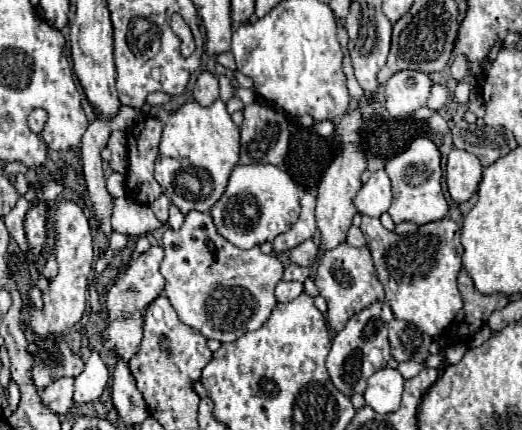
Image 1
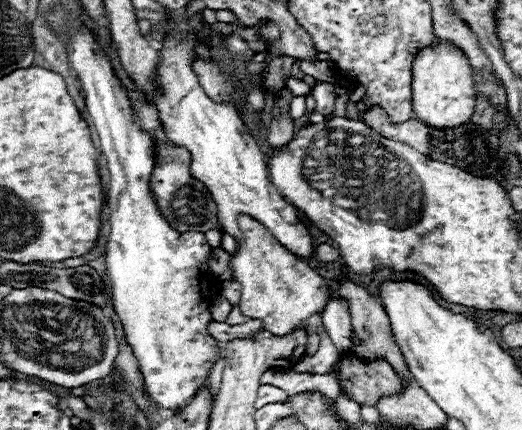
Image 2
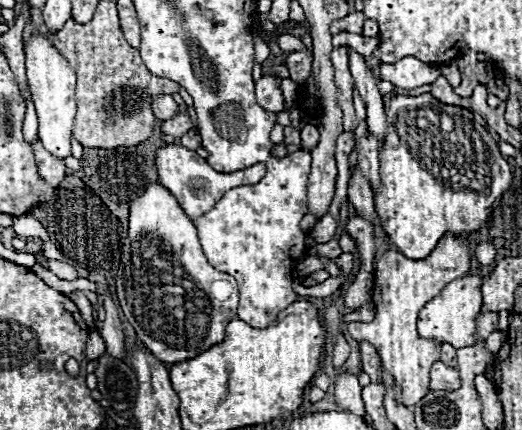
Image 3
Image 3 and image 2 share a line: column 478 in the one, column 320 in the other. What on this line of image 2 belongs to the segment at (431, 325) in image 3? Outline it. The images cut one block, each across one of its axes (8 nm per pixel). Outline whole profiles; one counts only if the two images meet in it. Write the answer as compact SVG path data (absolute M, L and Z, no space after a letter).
M240 214L238 224L244 242L238 242L238 254L230 256L230 270L232 280L240 282L240 312L248 318L264 320L264 328L276 336L306 328L304 320L310 314L322 314L328 304L326 280L286 250L258 220Z

